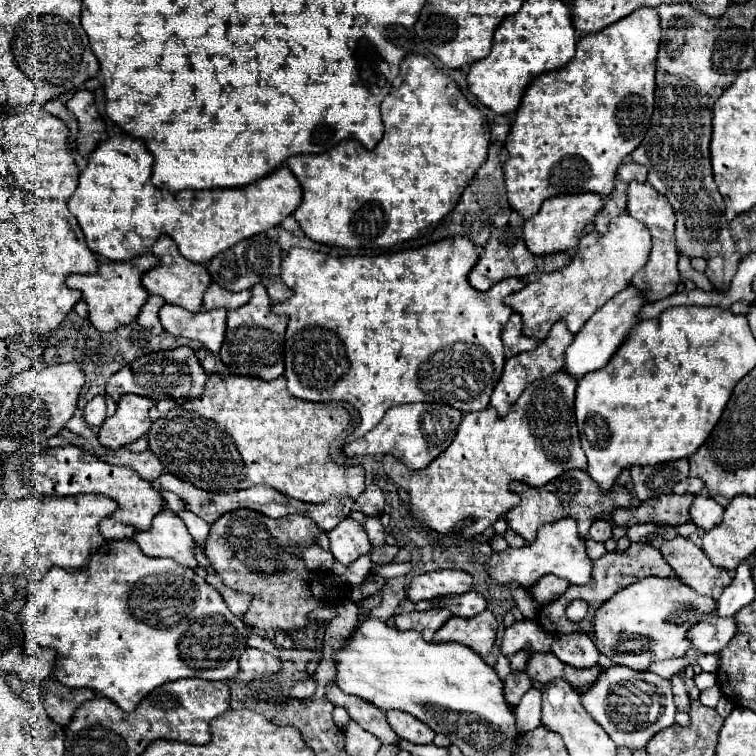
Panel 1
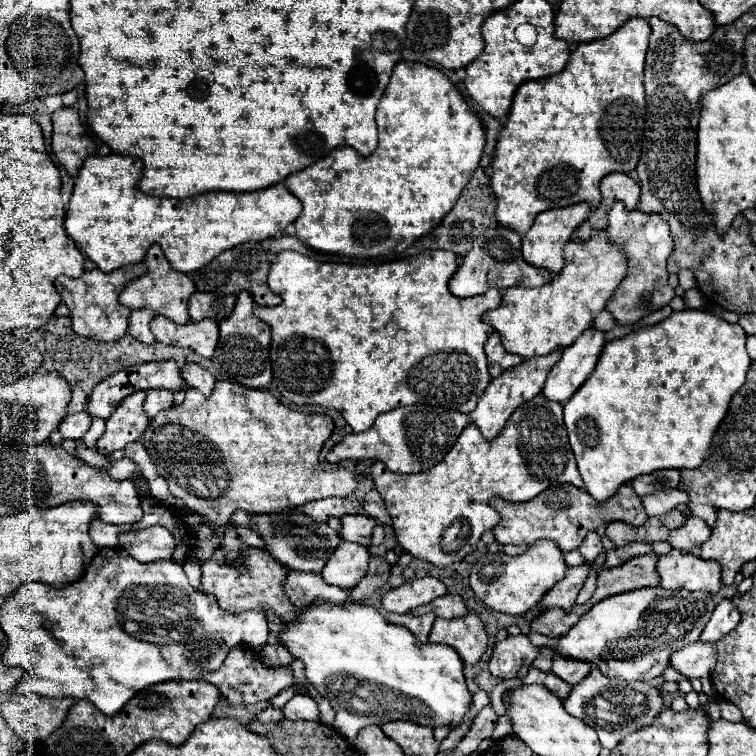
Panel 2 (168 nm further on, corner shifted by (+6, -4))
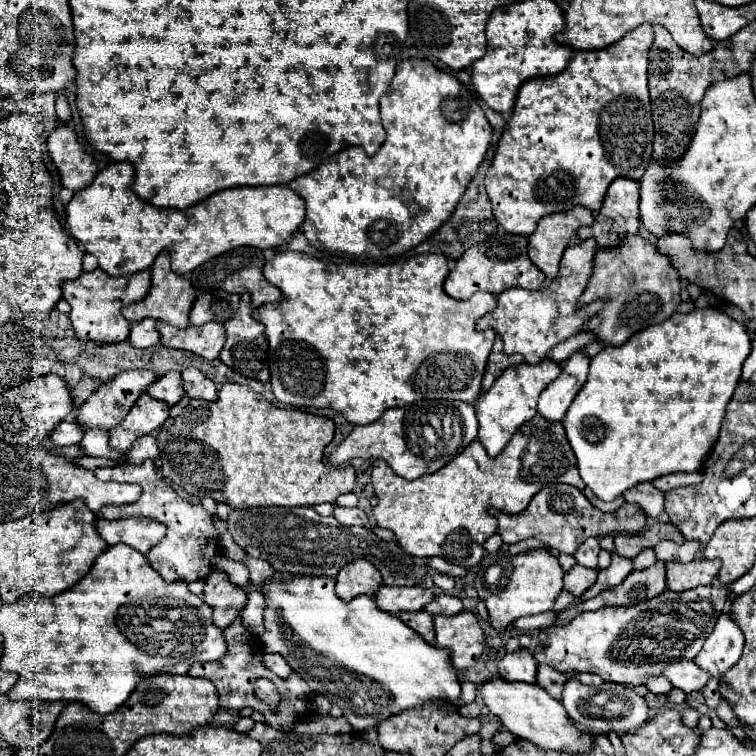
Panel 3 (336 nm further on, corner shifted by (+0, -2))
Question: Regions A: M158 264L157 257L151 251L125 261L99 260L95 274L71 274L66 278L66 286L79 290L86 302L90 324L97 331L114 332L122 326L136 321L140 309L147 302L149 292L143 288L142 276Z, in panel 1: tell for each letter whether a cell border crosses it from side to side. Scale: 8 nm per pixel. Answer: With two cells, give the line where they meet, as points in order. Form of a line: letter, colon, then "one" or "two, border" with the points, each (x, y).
A: one

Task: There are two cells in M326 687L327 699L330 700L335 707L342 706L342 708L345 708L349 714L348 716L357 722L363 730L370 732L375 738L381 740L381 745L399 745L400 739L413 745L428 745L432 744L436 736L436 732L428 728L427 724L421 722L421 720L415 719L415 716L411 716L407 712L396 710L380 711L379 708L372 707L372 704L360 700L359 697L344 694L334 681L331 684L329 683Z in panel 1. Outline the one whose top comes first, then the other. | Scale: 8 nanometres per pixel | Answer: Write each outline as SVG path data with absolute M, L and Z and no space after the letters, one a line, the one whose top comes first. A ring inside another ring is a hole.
M334 681L326 687L327 699L335 707L342 706L342 708L345 708L348 716L357 722L363 730L370 732L375 738L381 740L381 745L400 744L399 736L392 730L386 720L386 711L380 711L379 708L372 707L372 704L360 700L359 697L344 694Z
M386 711L386 720L399 739L403 739L406 743L428 745L432 744L436 736L436 732L428 728L427 724L415 719L415 716L411 716L407 712Z

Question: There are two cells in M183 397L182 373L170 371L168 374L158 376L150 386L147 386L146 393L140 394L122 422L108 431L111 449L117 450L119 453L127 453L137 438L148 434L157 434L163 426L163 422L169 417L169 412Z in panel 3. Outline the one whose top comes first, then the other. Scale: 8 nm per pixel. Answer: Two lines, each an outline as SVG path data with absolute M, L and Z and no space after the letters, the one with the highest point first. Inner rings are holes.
M170 371L158 376L150 386L147 386L146 393L167 403L171 409L175 408L175 404L184 397L182 373Z
M148 393L140 394L122 422L108 431L109 446L119 453L127 453L137 438L157 434L171 411L171 407L162 400Z

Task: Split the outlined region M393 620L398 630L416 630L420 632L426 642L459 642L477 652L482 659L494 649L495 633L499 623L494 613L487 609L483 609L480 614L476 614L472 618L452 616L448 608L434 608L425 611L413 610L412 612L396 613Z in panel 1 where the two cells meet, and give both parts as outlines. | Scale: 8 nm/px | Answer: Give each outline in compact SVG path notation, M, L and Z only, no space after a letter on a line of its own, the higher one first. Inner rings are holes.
M434 608L425 611L413 610L412 612L396 613L393 620L398 630L416 630L420 632L426 642L430 642L435 632L449 618L451 618L451 612L448 611L448 608Z
M483 609L472 618L452 616L435 632L433 643L459 642L485 658L494 649L499 620L491 610Z

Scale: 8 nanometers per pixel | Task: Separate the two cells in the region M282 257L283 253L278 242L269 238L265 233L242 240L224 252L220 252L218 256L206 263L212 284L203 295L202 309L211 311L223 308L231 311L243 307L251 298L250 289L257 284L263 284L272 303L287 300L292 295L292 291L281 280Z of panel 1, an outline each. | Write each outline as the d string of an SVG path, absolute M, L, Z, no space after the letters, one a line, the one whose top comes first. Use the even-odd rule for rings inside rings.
M259 234L234 244L231 248L220 252L218 256L206 263L208 275L212 283L230 292L242 292L250 290L257 284L263 284L272 303L287 300L292 295L291 289L283 284L280 276L280 265L283 253L276 240L272 240L267 234Z
M212 283L203 295L202 309L211 311L219 308L231 311L247 304L251 298L251 291L230 292Z

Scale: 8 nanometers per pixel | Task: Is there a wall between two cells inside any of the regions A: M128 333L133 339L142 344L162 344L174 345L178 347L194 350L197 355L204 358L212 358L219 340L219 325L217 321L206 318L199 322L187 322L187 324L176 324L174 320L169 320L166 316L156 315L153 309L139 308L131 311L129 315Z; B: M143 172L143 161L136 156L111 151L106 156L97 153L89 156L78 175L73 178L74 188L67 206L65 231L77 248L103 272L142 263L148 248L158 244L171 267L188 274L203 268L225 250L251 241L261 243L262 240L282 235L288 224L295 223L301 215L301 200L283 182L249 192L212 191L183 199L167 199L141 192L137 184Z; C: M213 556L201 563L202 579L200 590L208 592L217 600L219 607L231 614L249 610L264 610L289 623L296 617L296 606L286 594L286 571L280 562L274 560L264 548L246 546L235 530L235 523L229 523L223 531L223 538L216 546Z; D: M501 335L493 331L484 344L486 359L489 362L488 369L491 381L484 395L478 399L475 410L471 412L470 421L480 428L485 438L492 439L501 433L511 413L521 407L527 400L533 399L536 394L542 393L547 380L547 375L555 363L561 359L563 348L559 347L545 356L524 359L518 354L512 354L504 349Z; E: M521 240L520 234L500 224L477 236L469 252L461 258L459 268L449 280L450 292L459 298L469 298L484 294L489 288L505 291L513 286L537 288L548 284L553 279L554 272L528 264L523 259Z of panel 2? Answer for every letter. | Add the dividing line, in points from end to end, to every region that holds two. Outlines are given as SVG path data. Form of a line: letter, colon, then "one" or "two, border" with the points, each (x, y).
A: two, border (155, 314), (150, 320), (149, 328), (156, 341)
B: one
C: one
D: two, border (523, 358), (518, 364), (507, 367), (492, 379)
E: one

